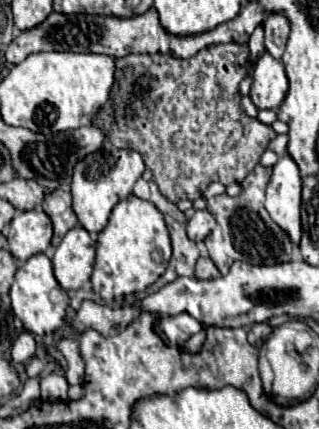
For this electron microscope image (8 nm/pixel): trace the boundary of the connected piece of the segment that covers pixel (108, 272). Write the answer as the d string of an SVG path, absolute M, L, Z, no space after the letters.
M129 194L125 200L117 202L111 212L109 224L99 232L97 238L97 258L91 276L93 292L105 302L119 300L123 296L143 292L147 286L155 284L165 272L171 258L171 236L163 214L155 204Z

